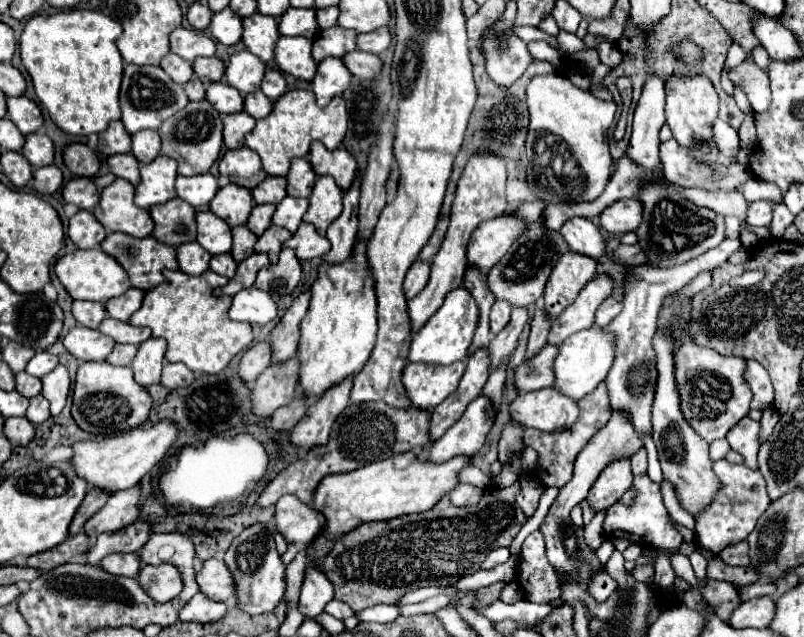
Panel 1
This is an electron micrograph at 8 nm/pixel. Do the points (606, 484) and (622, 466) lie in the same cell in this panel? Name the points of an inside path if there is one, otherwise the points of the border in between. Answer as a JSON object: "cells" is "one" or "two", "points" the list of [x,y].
{"cells":"one","points":[[619,479]]}

